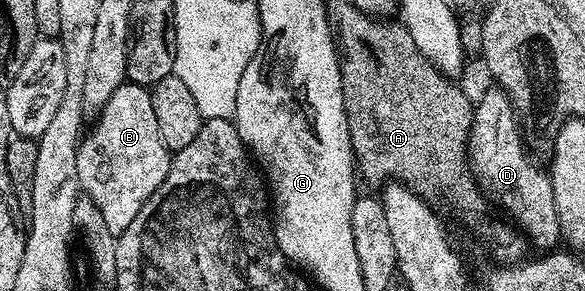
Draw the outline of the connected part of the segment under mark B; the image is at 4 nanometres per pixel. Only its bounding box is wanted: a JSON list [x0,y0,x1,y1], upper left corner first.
[78,80,173,236]

